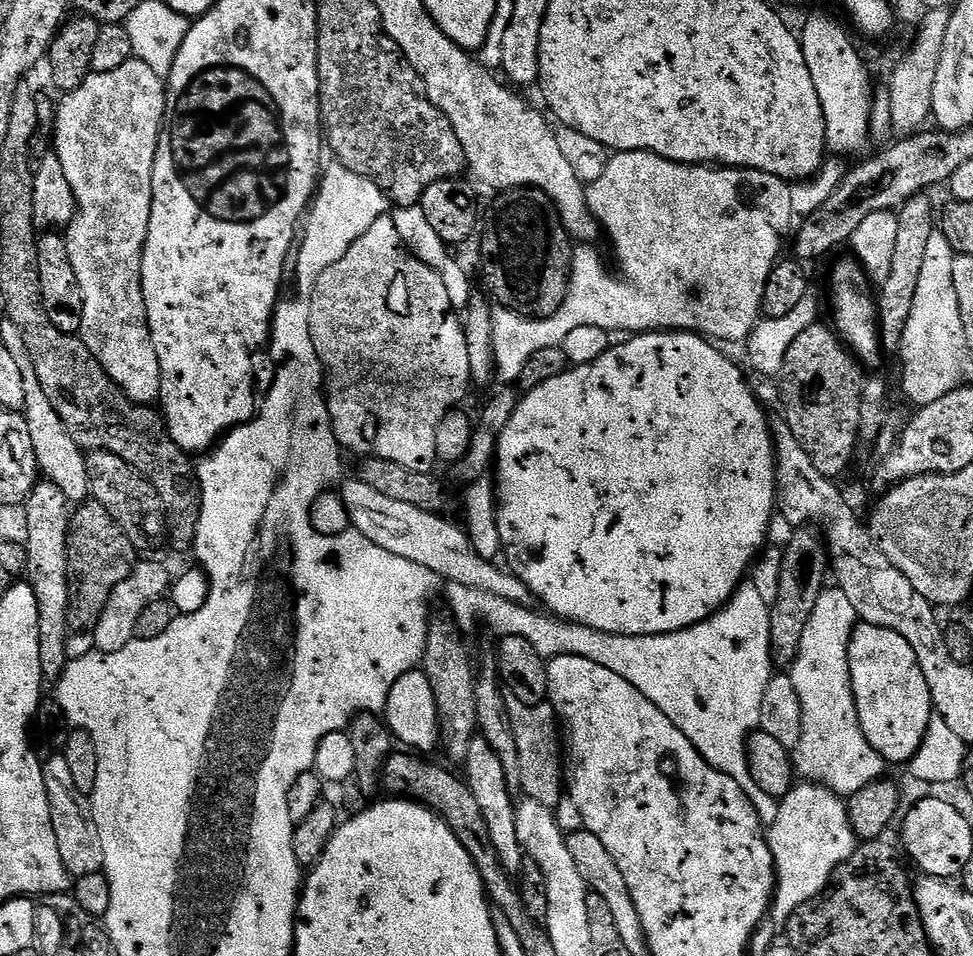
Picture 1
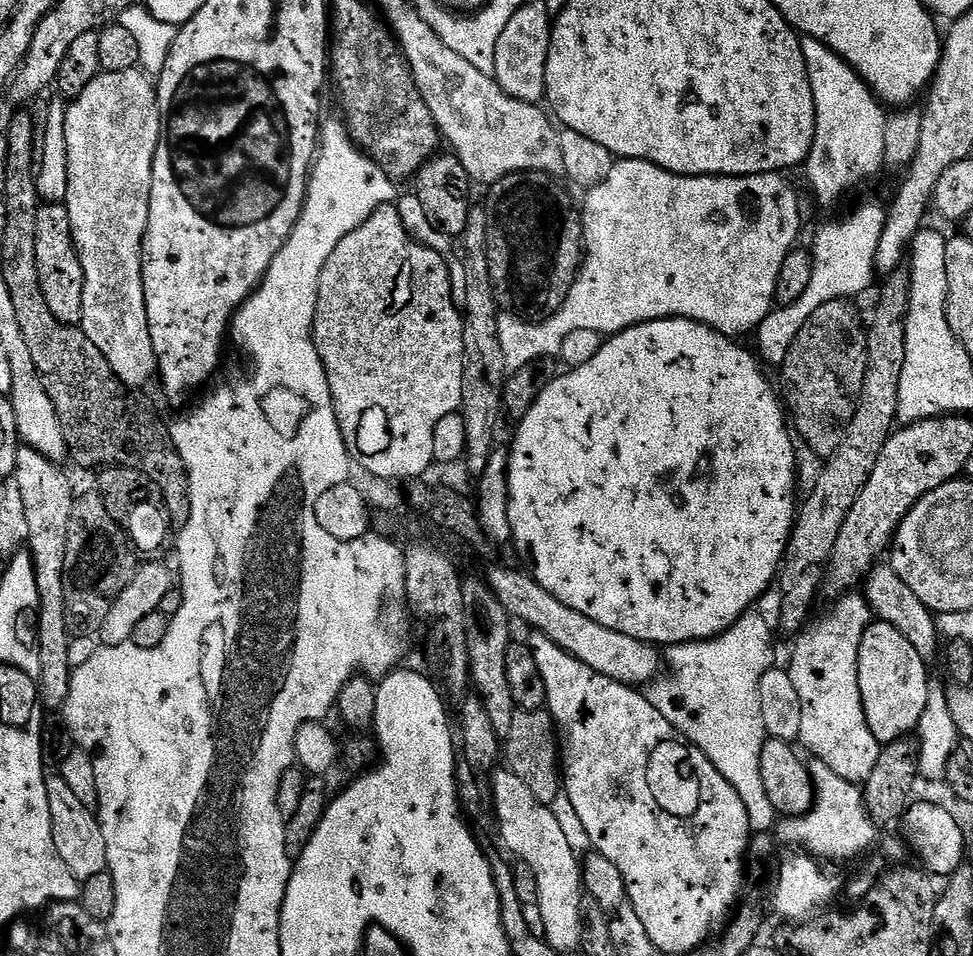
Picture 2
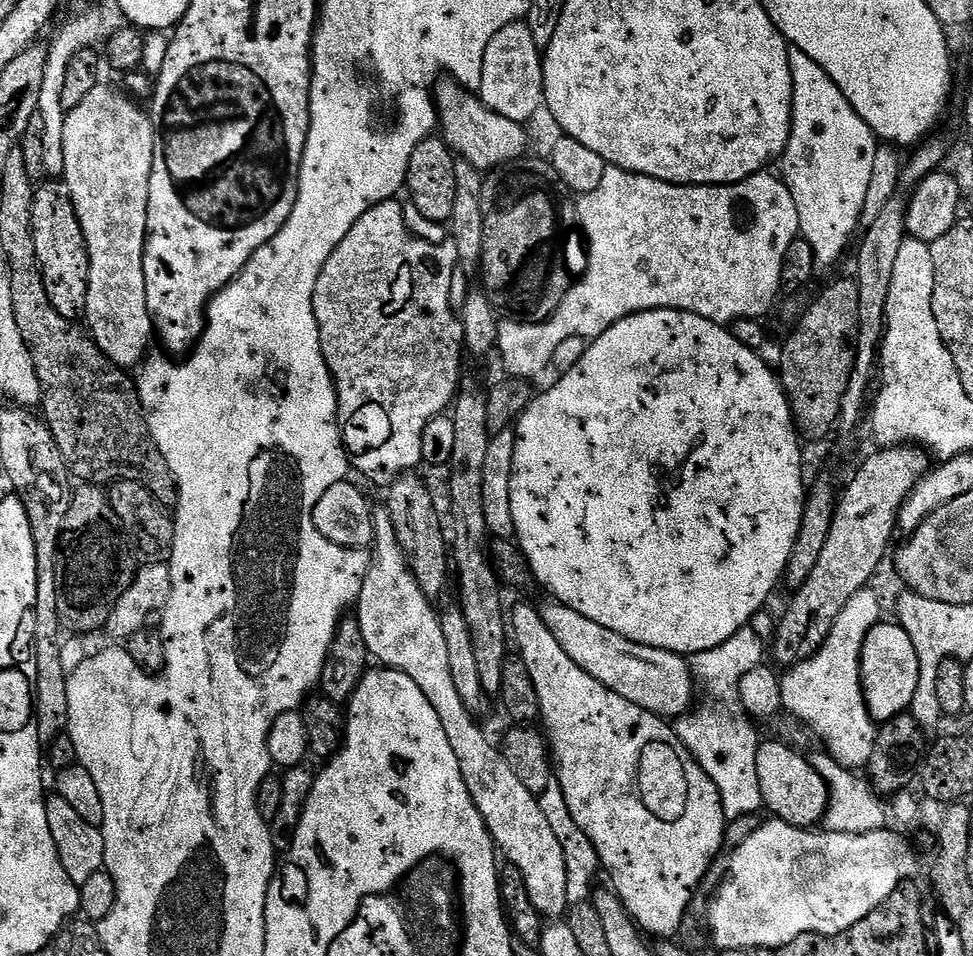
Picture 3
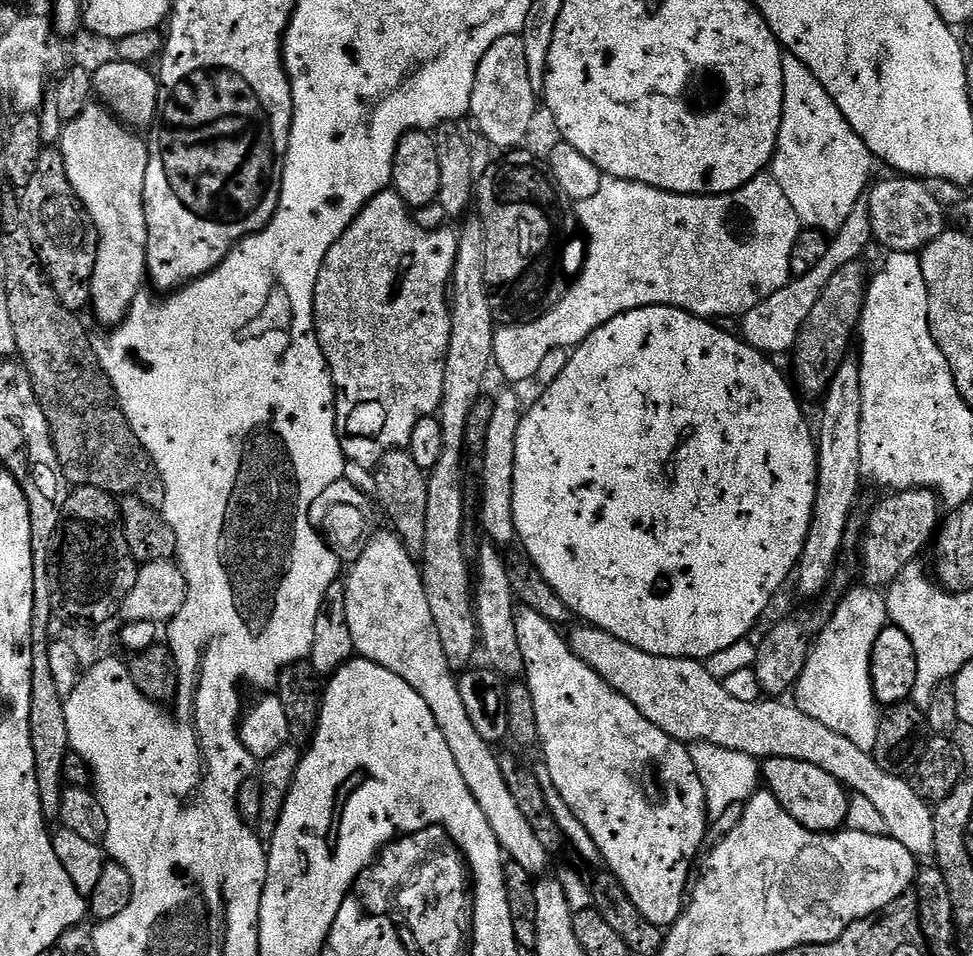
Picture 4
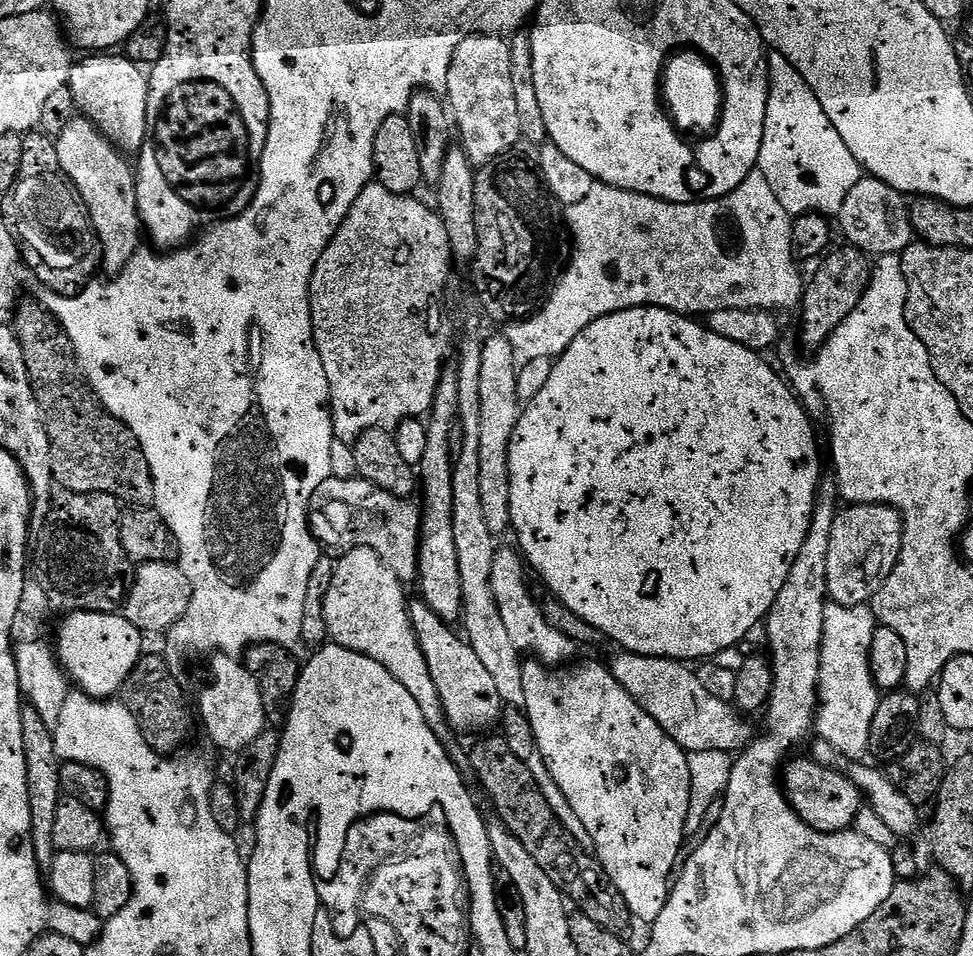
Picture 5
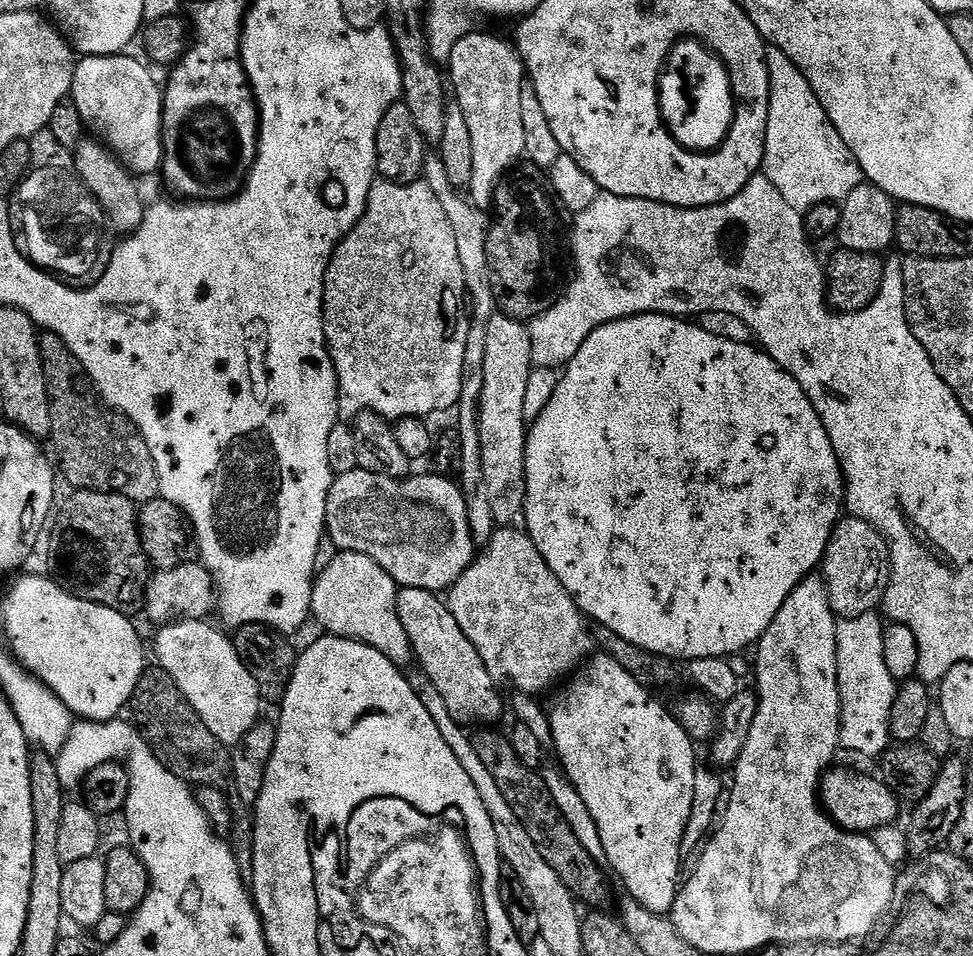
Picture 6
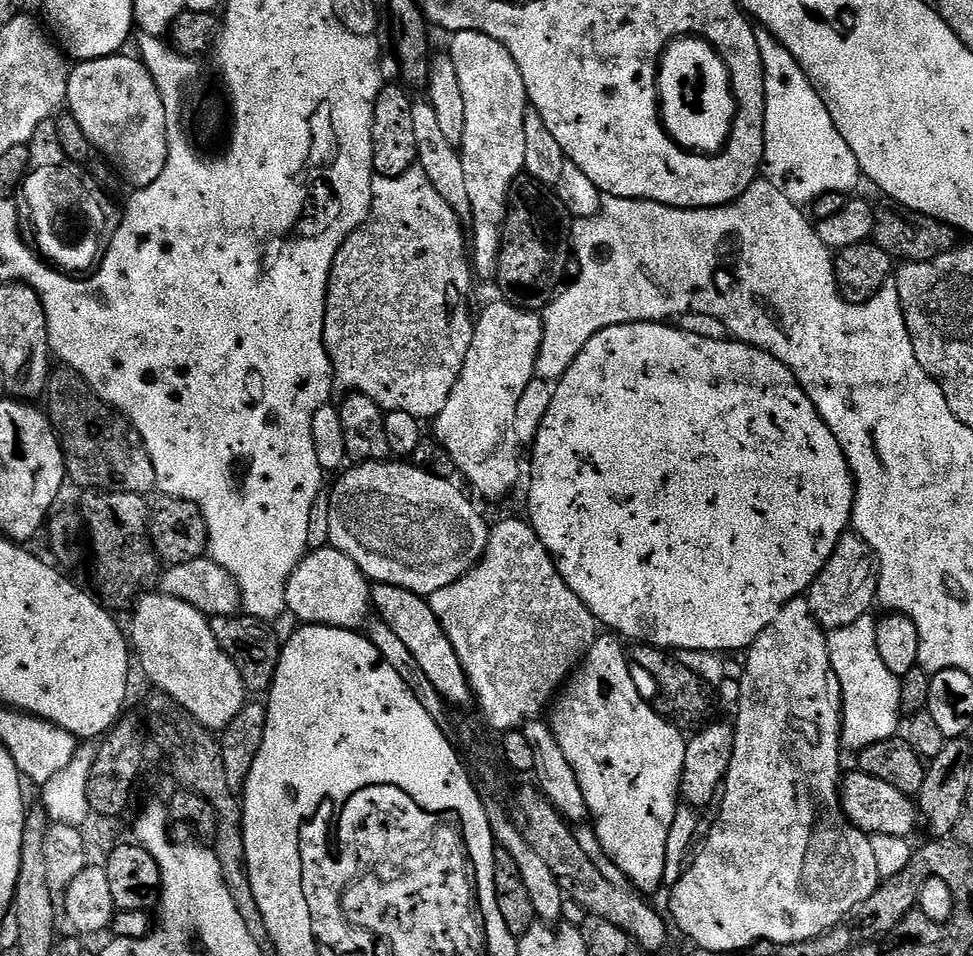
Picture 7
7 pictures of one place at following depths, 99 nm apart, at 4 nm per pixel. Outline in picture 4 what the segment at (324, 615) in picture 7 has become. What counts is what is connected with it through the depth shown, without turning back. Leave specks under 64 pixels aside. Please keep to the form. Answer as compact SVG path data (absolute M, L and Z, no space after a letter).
M377 531L375 537L364 546L364 553L351 565L352 568L346 572L345 604L347 625L350 626L350 635L353 639L355 651L363 659L374 662L410 682L418 694L426 701L426 706L434 714L434 722L438 722L438 730L442 730L442 738L446 738L446 746L450 746L450 754L454 754L454 762L466 786L470 786L470 794L482 806L482 814L486 814L486 822L490 822L490 830L498 838L500 847L504 849L507 859L512 860L520 868L528 872L544 872L548 868L548 849L538 838L532 821L527 814L518 806L514 794L510 792L510 786L506 786L506 778L500 769L500 756L491 743L483 740L463 706L462 694L458 683L457 673L452 672L447 665L445 651L442 650L441 639L438 638L438 629L434 626L433 615L430 614L427 602L426 590L423 589L423 578L421 576L421 565L414 562L413 553L404 547L404 541L396 535L395 531Z

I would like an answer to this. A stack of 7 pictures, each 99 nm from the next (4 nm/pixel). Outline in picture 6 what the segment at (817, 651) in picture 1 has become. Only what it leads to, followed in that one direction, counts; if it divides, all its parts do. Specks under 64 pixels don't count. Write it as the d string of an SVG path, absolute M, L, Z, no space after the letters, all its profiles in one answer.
M865 614L848 618L836 630L836 681L840 684L840 748L875 758L890 744L892 703L898 684L884 661L884 630L881 617Z

